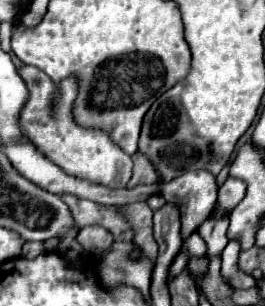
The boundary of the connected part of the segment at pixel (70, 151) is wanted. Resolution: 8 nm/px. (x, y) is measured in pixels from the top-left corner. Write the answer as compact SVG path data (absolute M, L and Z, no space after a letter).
M34 66L18 68L20 78L24 80L30 96L20 110L18 124L24 134L48 160L52 160L66 174L88 180L106 188L126 188L132 178L132 158L124 154L104 132L80 128L70 114L72 102L76 98L76 80L66 78L60 84L54 84L42 70Z

